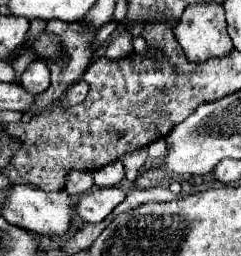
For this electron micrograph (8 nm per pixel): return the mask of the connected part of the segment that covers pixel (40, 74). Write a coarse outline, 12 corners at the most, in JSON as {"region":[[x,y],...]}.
{"region":[[34,60],[20,84],[40,94],[50,86],[50,70]]}

